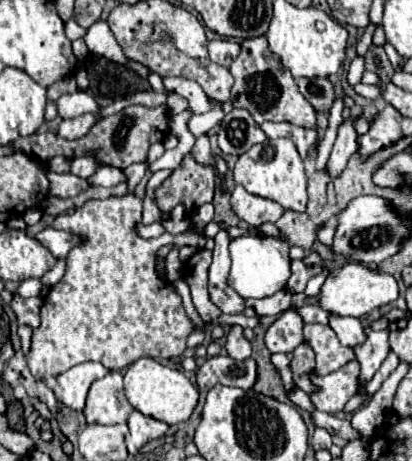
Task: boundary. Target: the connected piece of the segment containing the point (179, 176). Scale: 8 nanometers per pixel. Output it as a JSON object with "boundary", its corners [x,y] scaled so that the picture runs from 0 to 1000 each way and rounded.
{"boundary":[[[449,334],[444,351],[420,377],[381,408],[376,430],[391,456],[415,447],[454,447],[454,464],[468,464],[488,443],[512,438],[522,421],[522,364],[512,356],[483,356],[464,334]]]}

